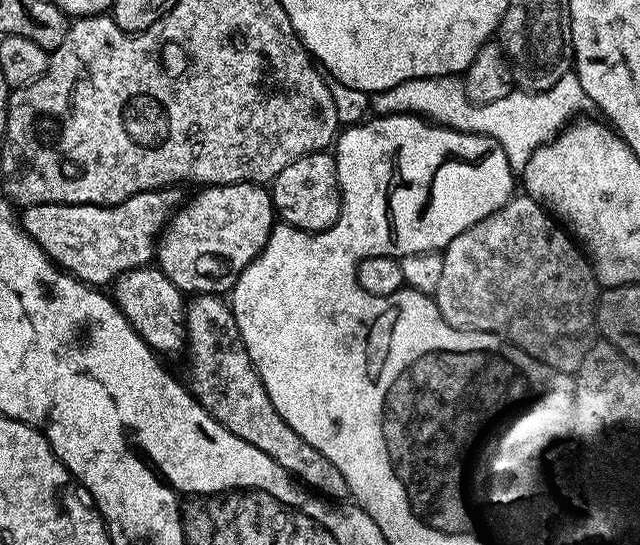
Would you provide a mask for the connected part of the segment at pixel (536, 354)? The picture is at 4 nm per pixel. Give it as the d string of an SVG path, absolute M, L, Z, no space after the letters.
M513 194L512 198L501 204L497 211L470 225L462 233L458 233L458 237L454 237L454 241L450 241L448 246L443 248L442 254L444 257L442 277L438 280L434 298L440 316L451 327L460 327L463 331L489 331L492 335L499 335L501 339L511 343L513 347L520 348L539 363L545 363L553 371L575 373L578 370L580 362L584 360L584 355L588 352L590 346L588 338L591 337L592 331L594 335L594 291L592 295L594 276L592 264L588 262L583 250L574 242L573 236L553 216L549 215L540 204L535 203L531 195Z

